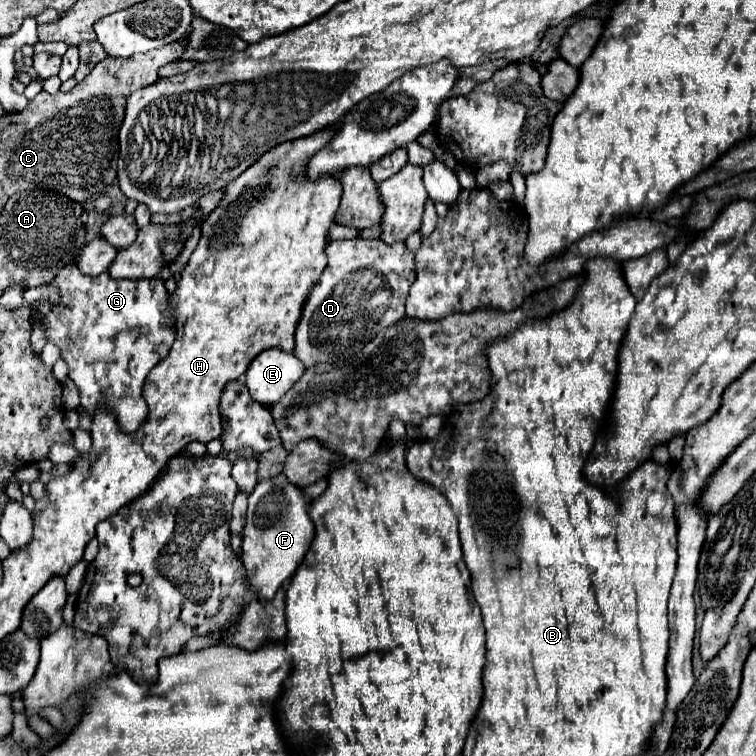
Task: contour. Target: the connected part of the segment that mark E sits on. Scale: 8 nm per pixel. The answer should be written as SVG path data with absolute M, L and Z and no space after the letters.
M273 347L253 359L245 373L245 385L257 403L271 405L293 387L303 371L305 365L293 353Z

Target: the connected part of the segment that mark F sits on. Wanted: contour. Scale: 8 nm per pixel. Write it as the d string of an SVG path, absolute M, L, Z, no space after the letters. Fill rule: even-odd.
M281 475L257 483L253 495L249 495L247 523L241 543L241 561L245 565L247 585L253 587L255 593L265 601L271 601L277 589L291 579L305 557L305 549L309 549L309 541L313 539L309 501L311 499L307 499L301 489L293 489L293 485L289 485L289 481L285 481L285 477ZM253 503L259 503L259 507L251 511ZM251 515L259 515L259 523L251 523Z

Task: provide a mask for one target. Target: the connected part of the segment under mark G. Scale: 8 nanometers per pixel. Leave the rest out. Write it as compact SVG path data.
M67 265L53 279L57 287L61 287L61 303L51 307L47 301L39 305L39 319L45 321L49 343L55 343L61 349L61 357L69 365L69 377L75 381L81 407L93 415L93 405L109 403L117 415L119 427L129 433L135 431L147 417L147 405L141 395L147 373L153 369L153 361L163 361L171 349L175 339L173 327L173 311L167 303L167 289L159 279L111 279L109 273L101 273L97 277L85 277L77 265Z

